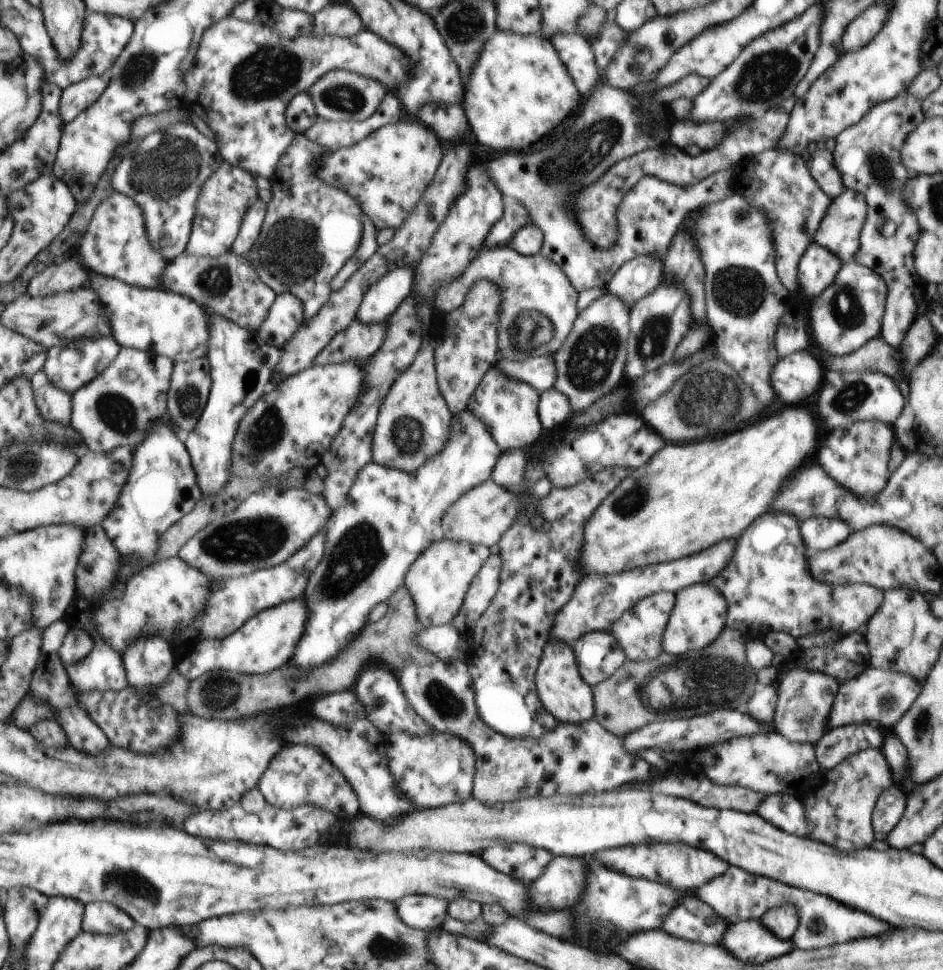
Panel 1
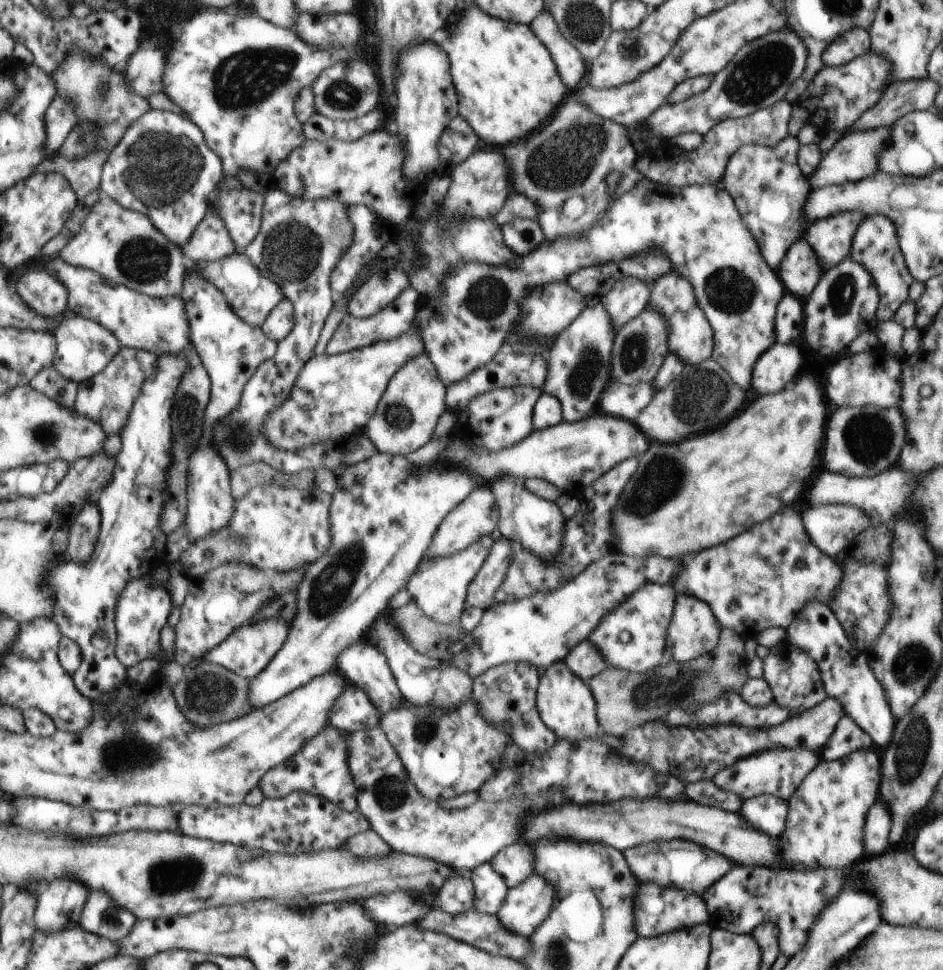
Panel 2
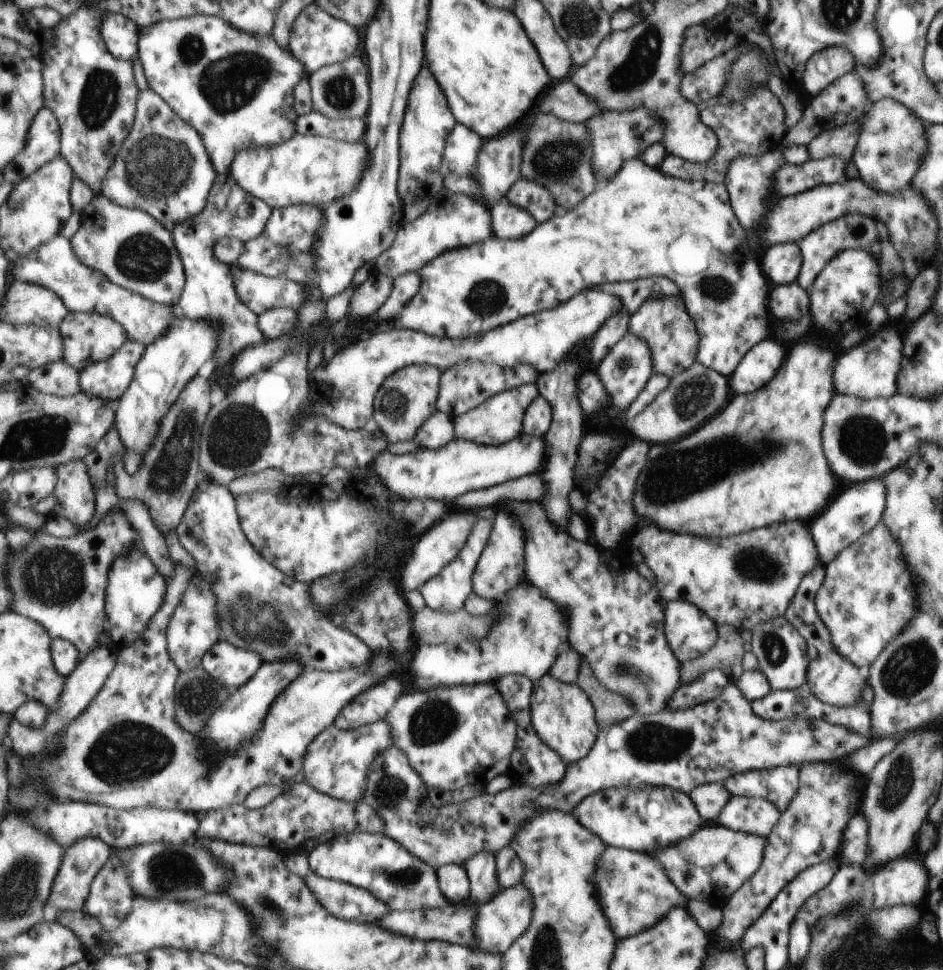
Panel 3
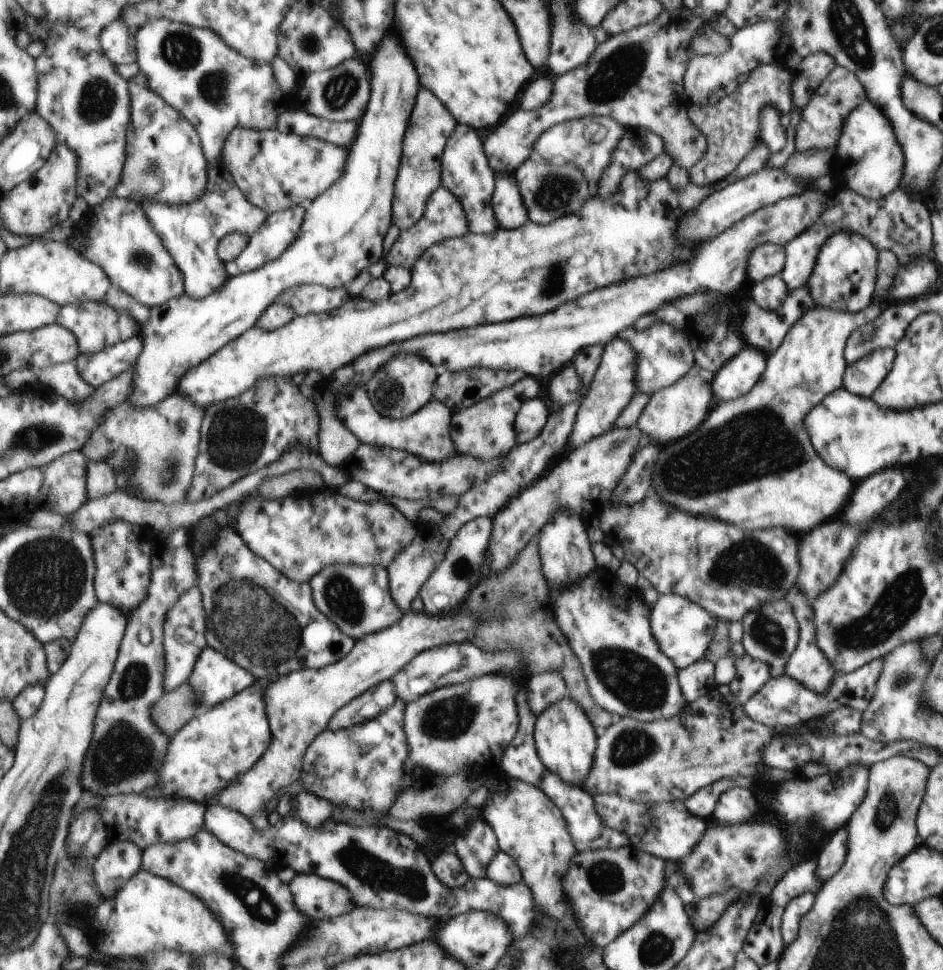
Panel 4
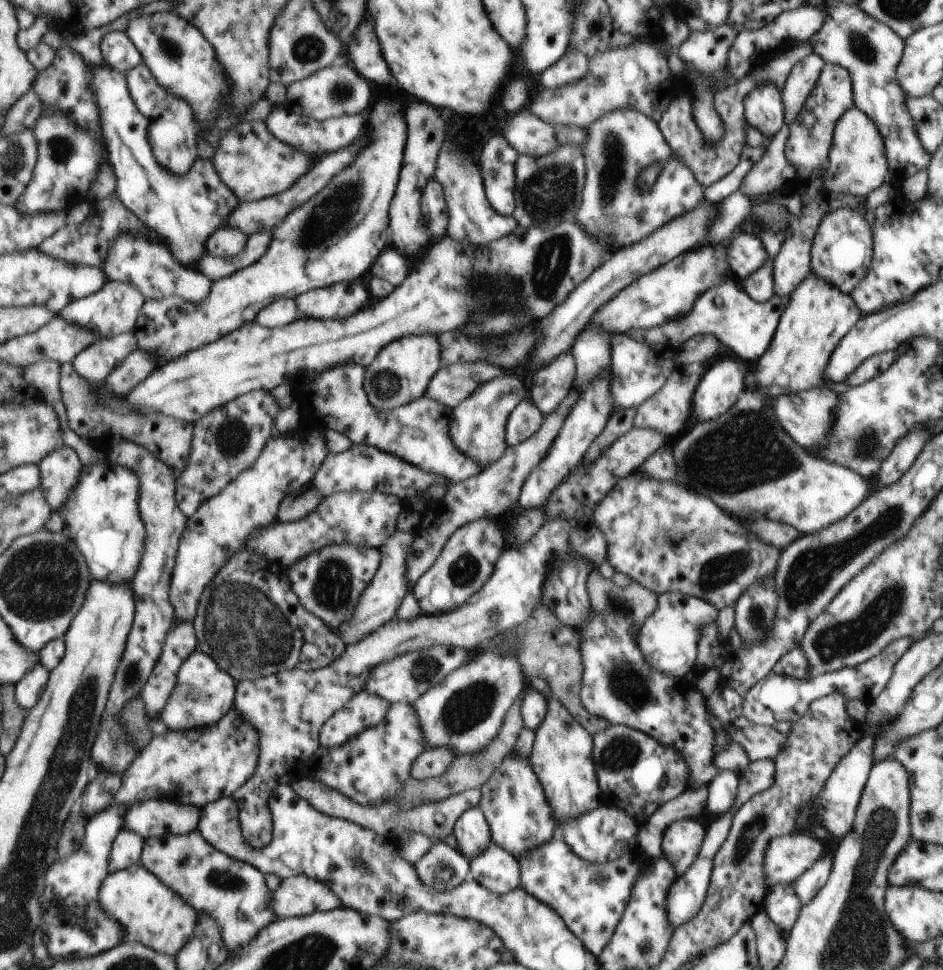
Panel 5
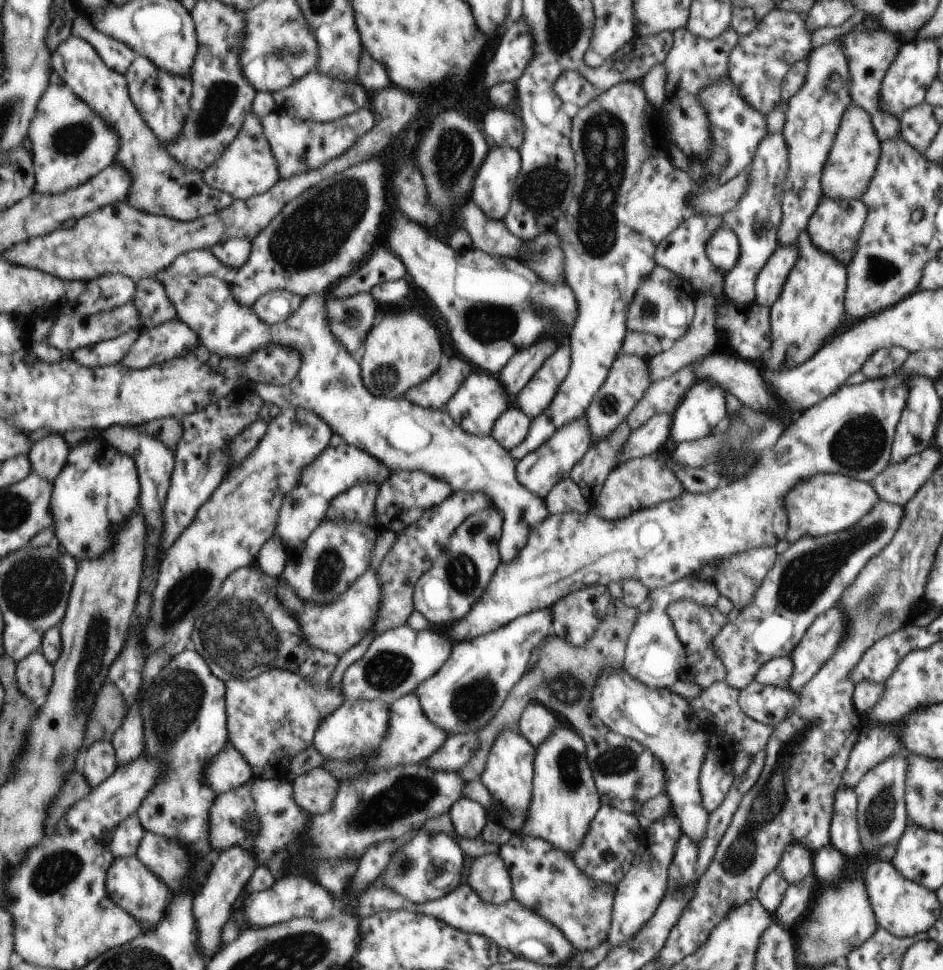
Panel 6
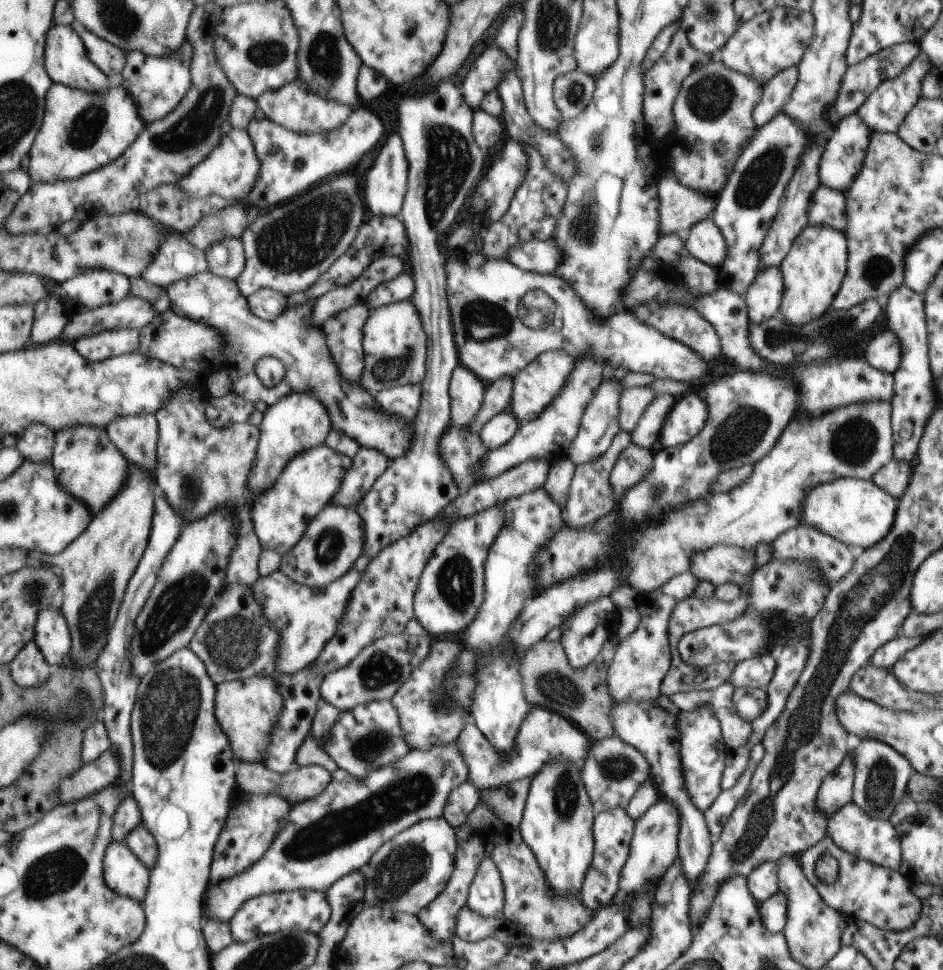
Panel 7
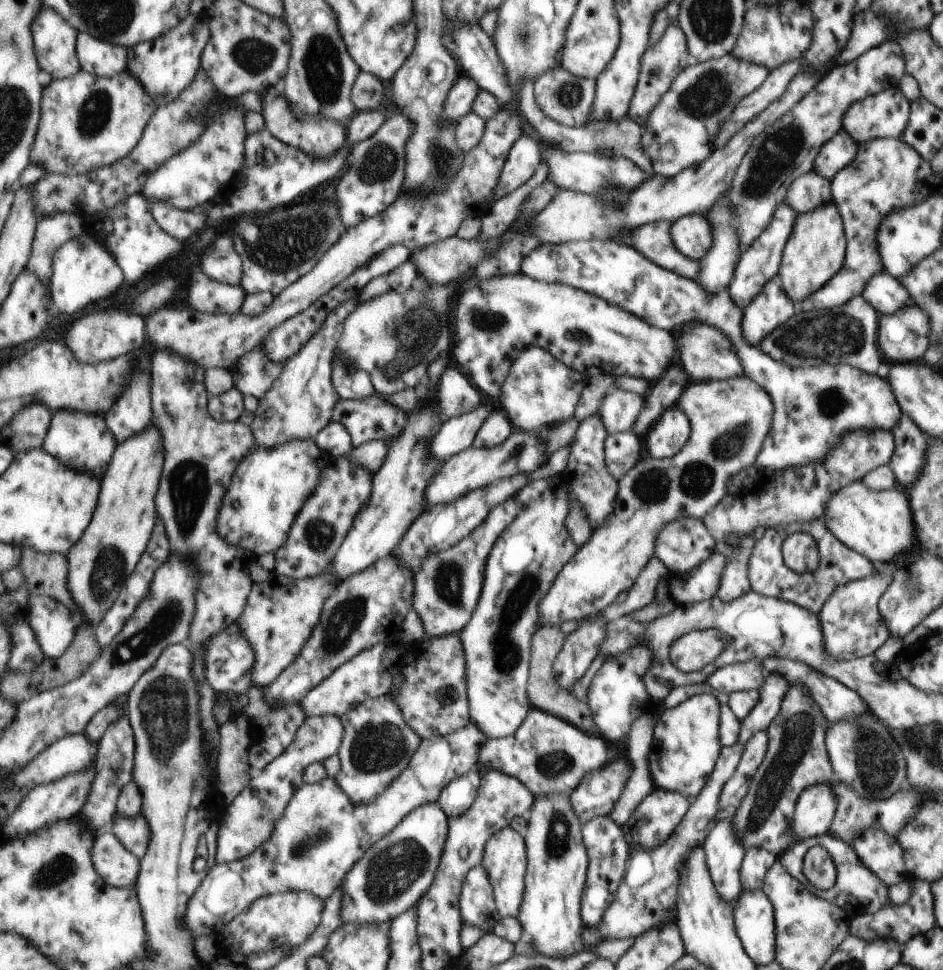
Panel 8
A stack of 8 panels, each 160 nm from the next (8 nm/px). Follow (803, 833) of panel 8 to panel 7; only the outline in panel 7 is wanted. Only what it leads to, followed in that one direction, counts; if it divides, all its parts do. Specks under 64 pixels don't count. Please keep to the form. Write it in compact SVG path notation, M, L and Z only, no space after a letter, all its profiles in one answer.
M847 754L842 764L823 778L822 785L815 794L815 808L823 814L823 818L829 820L833 812L851 801L852 785L853 760L851 754Z

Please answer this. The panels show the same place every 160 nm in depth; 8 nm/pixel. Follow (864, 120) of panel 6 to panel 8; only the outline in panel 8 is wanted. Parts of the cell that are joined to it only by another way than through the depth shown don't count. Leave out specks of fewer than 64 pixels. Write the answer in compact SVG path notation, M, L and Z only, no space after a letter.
M842 128L839 129L814 158L814 172L831 180L854 160L859 145Z

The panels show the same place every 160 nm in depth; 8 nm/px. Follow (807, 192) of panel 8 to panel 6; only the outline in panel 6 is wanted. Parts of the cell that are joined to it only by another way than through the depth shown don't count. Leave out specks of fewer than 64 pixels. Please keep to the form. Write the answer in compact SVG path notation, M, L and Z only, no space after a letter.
M825 196L818 202L817 210L809 218L809 224L804 228L810 235L810 241L820 251L829 253L837 262L844 267L848 265L854 254L856 243L862 232L865 212L868 212L861 199L835 200L827 199Z

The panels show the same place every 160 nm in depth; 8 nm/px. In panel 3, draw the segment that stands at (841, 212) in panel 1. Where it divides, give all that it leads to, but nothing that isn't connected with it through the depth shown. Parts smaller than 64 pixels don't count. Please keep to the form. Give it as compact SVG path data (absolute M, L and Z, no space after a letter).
M857 213L844 214L834 221L829 221L825 225L819 226L813 233L809 233L801 241L796 242L802 256L802 263L795 283L809 295L815 277L840 251L857 248L869 251L875 244L875 236L876 231L874 230L872 218L858 215Z

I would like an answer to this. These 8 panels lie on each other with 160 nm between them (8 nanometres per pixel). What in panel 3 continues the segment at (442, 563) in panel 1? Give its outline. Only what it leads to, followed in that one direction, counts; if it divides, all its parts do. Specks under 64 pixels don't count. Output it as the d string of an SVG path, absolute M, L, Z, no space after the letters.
M477 519L466 544L463 545L458 556L447 564L439 574L431 577L429 581L417 588L424 600L425 607L434 611L445 612L456 611L463 608L467 595L472 591L470 587L472 572L479 560L483 547L487 544L491 527L491 522L484 519Z

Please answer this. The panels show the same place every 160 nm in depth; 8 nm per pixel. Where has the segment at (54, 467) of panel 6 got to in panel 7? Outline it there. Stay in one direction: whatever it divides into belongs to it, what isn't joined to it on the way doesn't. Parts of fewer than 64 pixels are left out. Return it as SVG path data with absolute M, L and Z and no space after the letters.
M31 424L21 438L17 438L17 448L30 462L48 462L53 459L56 431L47 424Z

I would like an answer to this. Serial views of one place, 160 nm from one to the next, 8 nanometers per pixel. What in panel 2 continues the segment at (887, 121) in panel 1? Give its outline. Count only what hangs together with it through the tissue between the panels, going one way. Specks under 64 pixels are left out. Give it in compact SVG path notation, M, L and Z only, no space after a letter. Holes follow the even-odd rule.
M886 126L864 131L853 129L841 135L839 140L836 140L835 144L822 156L815 172L806 178L811 190L827 185L854 183L861 181L862 178L873 177L876 171L879 172L879 156L890 144L891 138L892 128ZM879 213L867 215L859 223L854 232L853 246L849 257L856 263L862 264L874 277L880 296L880 304L877 310L877 322L893 320L897 310L907 301L907 288L914 279L907 270L905 258L899 247L899 238L895 236L896 226L887 220L887 217Z

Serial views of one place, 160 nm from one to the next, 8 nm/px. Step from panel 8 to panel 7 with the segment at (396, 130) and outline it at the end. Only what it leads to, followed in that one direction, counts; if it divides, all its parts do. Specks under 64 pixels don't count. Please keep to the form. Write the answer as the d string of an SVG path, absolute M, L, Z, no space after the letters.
M398 134L383 140L379 146L381 154L373 162L375 166L365 174L361 190L371 214L396 217L407 188L407 160Z

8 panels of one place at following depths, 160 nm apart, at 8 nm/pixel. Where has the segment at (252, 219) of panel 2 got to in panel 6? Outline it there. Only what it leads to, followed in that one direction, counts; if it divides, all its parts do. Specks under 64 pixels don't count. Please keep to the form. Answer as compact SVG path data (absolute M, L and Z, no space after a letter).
M72 34L52 54L52 66L63 77L65 84L75 91L76 95L83 99L118 134L119 150L116 156L116 163L130 172L132 183L127 202L133 208L141 210L141 212L149 212L152 215L157 214L189 222L215 214L217 211L225 210L233 204L235 198L233 198L232 194L213 188L206 181L204 171L200 172L200 170L185 166L171 156L168 148L164 147L160 142L154 130L147 124L147 121L135 106L134 100L130 95L126 76L107 66L98 50L95 50L95 47L91 46L90 42Z

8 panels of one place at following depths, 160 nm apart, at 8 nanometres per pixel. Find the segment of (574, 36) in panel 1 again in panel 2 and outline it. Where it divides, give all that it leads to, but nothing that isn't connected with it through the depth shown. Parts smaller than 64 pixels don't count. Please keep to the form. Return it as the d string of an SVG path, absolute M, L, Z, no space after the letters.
M547 10L539 13L528 26L548 50L559 76L563 78L562 82L567 82L567 86L573 90L585 76L585 62L581 60L579 50L563 36Z

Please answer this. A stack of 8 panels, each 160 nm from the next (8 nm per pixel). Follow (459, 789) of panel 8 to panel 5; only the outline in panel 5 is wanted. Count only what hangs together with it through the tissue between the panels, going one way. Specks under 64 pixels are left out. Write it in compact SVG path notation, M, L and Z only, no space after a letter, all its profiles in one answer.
M478 806L467 809L454 821L452 834L456 848L468 859L475 859L491 843L489 827Z

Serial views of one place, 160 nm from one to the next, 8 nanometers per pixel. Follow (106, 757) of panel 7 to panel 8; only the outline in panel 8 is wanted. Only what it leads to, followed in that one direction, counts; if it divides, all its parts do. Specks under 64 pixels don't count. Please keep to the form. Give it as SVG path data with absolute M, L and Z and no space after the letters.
M91 765L87 770L74 772L58 781L49 781L43 786L34 788L20 804L20 807L7 818L5 832L11 834L9 838L22 837L23 835L40 831L43 827L49 826L54 822L77 817L90 798L96 772L95 765Z

